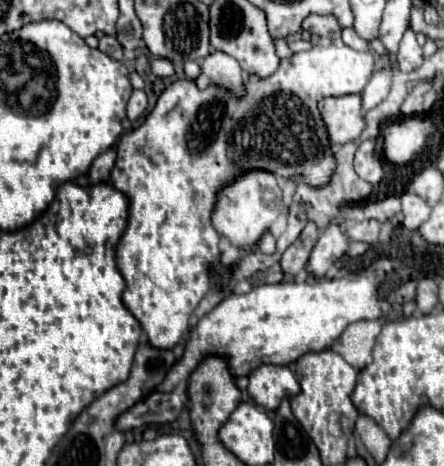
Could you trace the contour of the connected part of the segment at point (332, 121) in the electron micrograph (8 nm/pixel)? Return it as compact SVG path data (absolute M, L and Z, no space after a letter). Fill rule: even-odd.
M349 94L341 98L323 98L319 102L321 118L325 120L331 144L345 144L357 140L365 128L361 116L361 96Z

